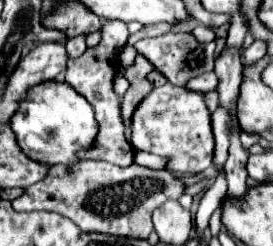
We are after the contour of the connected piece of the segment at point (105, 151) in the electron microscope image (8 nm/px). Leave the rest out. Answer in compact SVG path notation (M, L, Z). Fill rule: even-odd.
M103 20L101 34L103 34L101 44L97 48L89 48L79 60L69 60L67 70L65 70L67 84L73 86L83 98L87 98L87 102L93 106L95 116L99 120L99 136L97 136L95 148L91 152L81 152L79 156L83 160L97 158L97 160L105 160L105 162L111 162L117 166L131 166L135 150L127 142L125 124L121 118L119 96L113 92L113 78L117 76L117 54L125 46L129 30L127 30L127 24L121 20Z

